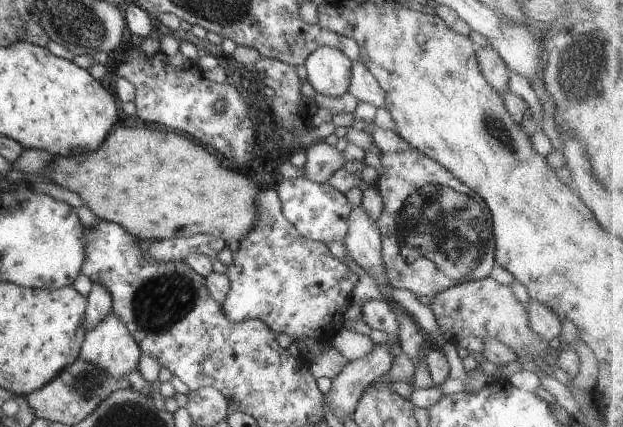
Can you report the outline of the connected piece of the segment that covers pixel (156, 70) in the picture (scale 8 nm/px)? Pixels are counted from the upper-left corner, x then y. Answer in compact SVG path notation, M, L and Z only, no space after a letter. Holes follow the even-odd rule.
M131 48L126 55L126 60L117 66L115 76L125 78L135 86L134 102L142 123L158 124L181 134L189 134L239 166L253 160L253 150L257 146L253 136L255 130L238 86L207 80L194 61L181 52L167 56L159 51L148 57L139 48ZM220 100L224 102L223 112L215 109L215 104Z

